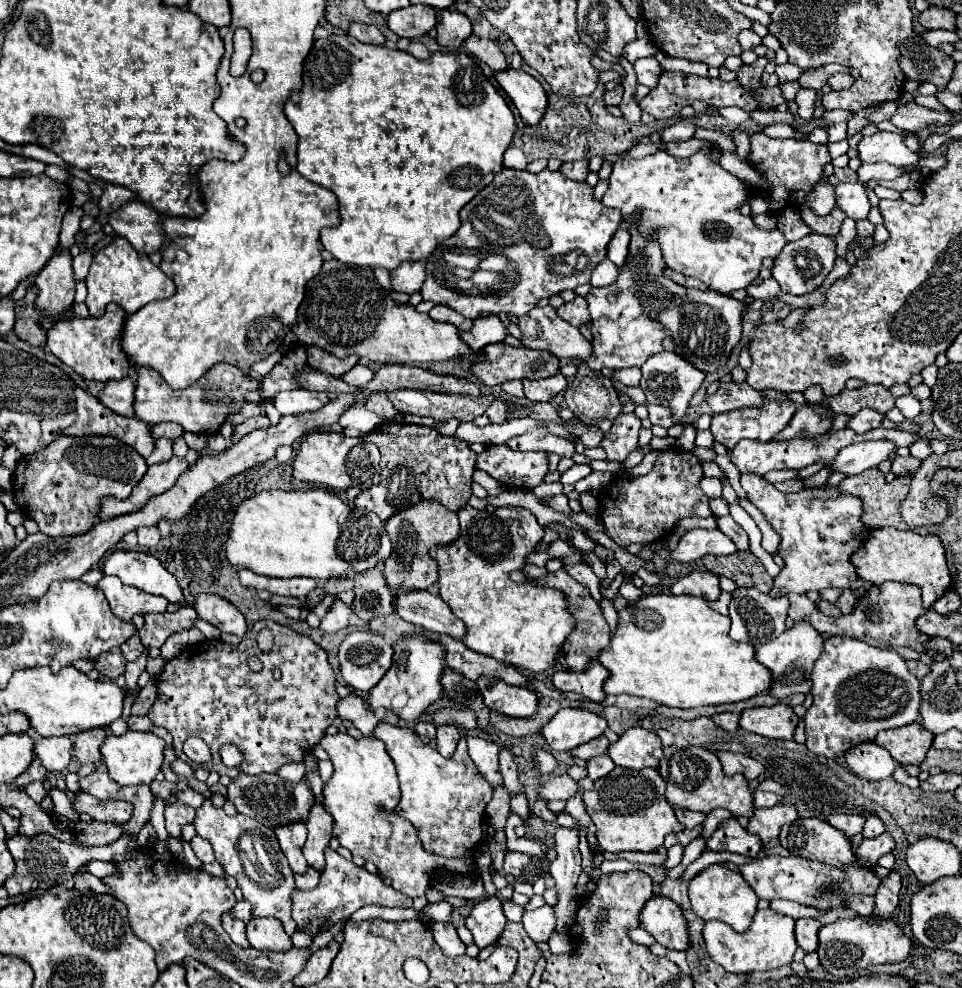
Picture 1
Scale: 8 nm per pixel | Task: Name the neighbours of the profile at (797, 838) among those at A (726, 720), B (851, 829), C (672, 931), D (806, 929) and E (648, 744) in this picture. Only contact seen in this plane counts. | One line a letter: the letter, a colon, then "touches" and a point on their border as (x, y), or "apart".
A: apart
B: touches (837, 828)
C: apart
D: apart
E: apart

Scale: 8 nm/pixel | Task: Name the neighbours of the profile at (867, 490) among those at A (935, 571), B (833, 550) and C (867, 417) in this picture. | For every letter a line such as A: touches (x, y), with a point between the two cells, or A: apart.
A: touches (892, 526)
B: touches (862, 502)
C: apart

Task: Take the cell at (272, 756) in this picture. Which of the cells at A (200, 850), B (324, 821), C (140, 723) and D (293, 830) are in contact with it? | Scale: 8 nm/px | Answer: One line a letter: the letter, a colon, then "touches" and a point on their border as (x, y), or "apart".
A: apart
B: apart
C: touches (150, 719)
D: apart

